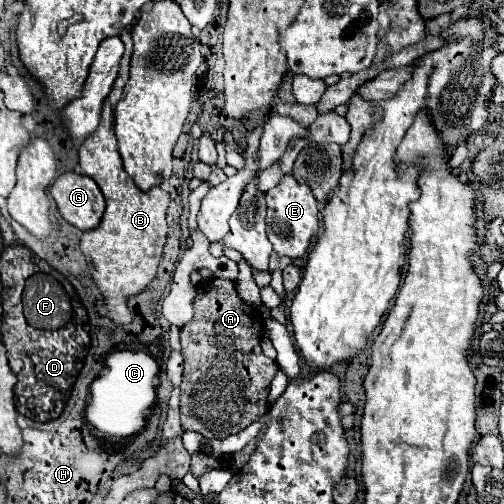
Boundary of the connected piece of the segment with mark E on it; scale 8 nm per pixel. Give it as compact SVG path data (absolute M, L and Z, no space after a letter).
M285 174L281 182L265 194L265 202L267 202L267 238L273 244L275 252L279 256L303 258L313 248L313 242L321 232L319 208L311 188L307 188L307 184L299 184L291 174Z

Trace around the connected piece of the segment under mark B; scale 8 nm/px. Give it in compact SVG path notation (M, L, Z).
M125 30L121 34L121 40L125 44L125 54L123 54L121 70L113 84L113 90L111 90L109 98L105 100L101 124L91 136L85 138L85 142L79 148L81 174L85 174L97 182L97 186L101 188L105 202L107 202L101 224L93 230L83 232L81 252L87 256L87 260L93 266L93 272L89 276L101 290L103 302L107 306L107 316L117 326L129 324L133 320L133 316L127 308L127 298L141 294L157 274L157 266L159 266L165 238L167 238L165 210L169 204L169 194L159 186L155 186L149 192L141 192L133 184L129 174L123 170L123 164L121 164L121 158L117 152L117 144L115 144L117 138L113 134L113 110L115 110L115 106L123 94L125 82L129 78L129 60L131 60L131 52L133 52L133 42L131 42L129 30Z

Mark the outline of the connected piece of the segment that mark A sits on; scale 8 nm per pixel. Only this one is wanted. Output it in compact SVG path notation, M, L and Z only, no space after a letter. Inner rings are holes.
M211 278L197 284L193 310L193 320L181 328L181 354L185 360L181 424L183 430L199 432L207 440L223 440L267 414L269 384L279 368L261 352L261 314L237 296L231 280Z

